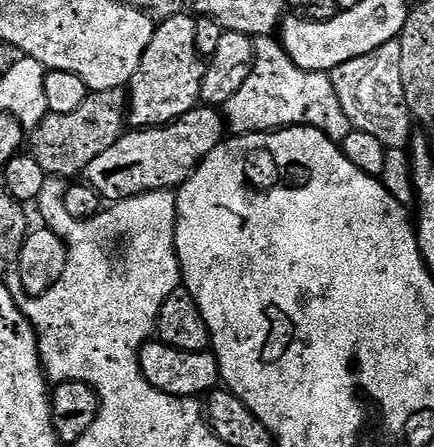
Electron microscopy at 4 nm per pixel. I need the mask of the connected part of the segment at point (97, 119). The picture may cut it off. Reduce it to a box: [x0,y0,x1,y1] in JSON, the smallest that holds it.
[31,90,127,179]

